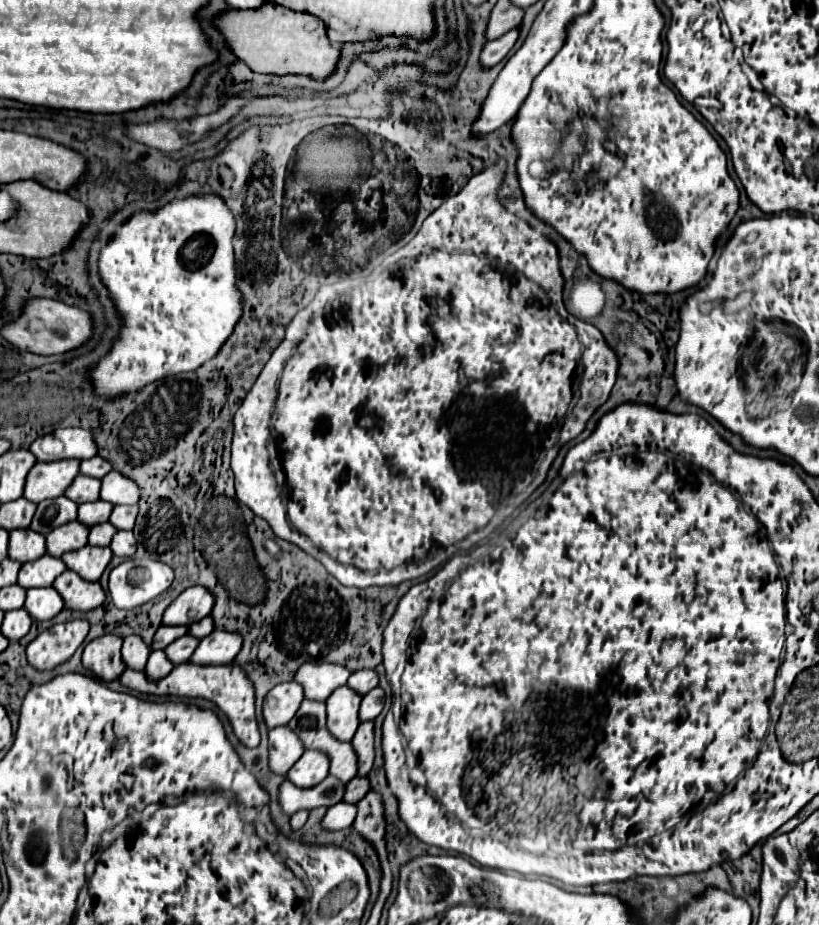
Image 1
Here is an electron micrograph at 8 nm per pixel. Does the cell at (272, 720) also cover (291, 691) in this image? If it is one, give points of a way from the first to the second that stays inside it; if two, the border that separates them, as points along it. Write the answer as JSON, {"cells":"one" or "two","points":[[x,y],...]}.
{"cells":"one","points":[[281,708],[291,700]]}

